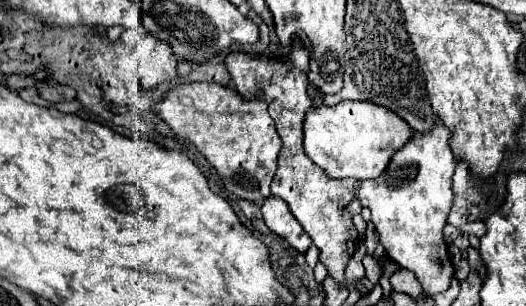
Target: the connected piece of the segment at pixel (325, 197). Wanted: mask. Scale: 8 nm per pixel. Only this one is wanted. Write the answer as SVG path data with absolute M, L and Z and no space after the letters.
M298 37L292 39L292 49L290 55L284 59L282 55L270 57L266 53L244 53L244 51L234 51L226 57L226 67L232 75L236 91L246 97L246 99L264 99L268 103L268 113L276 123L276 131L282 139L282 149L280 149L280 159L278 159L278 171L272 181L272 195L282 197L296 221L304 227L304 231L312 237L312 243L320 249L320 263L328 269L328 275L338 281L344 281L344 269L346 263L352 259L356 251L356 241L358 241L358 231L352 223L352 213L346 211L346 205L354 199L354 189L356 181L354 179L330 179L312 159L308 159L304 145L302 145L302 125L304 125L304 115L312 107L312 99L308 95L308 51L304 49L304 43L298 41Z

